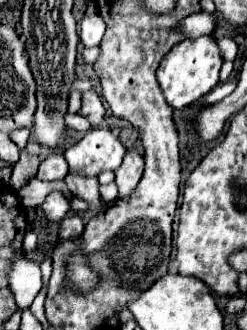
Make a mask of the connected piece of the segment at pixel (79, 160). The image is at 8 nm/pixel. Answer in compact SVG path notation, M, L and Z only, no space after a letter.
M98 127L88 131L78 143L64 151L64 157L72 173L82 173L84 177L98 177L102 171L116 171L122 163L126 149L112 135L110 129Z

